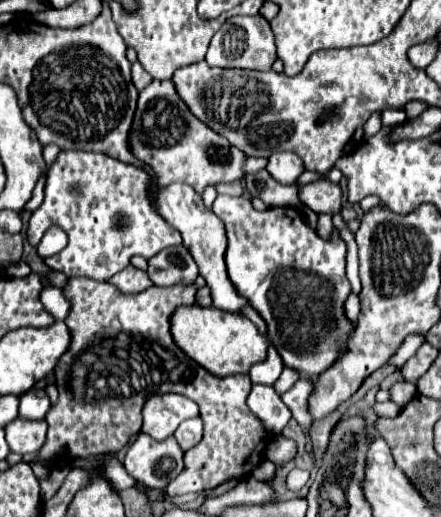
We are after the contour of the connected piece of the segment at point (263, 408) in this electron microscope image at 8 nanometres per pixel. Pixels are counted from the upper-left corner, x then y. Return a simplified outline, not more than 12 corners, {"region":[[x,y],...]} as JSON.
{"region":[[256,384],[248,406],[272,436],[292,418],[272,386]]}

